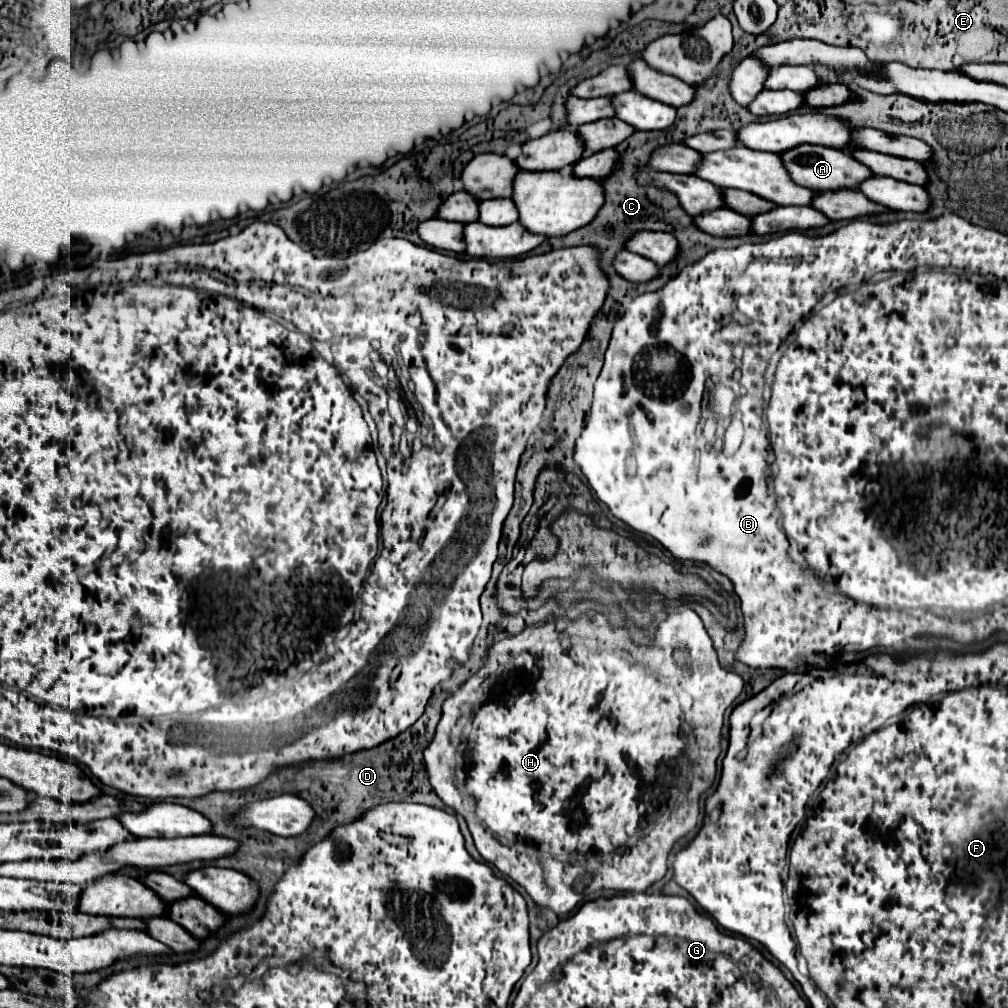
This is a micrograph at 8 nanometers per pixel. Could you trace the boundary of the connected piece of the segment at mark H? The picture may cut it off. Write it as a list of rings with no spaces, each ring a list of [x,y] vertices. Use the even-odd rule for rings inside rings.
[[[693,610],[669,614],[665,626],[661,622],[651,646],[634,644],[625,629],[613,629],[607,624],[607,618],[603,614],[593,614],[593,618],[583,616],[577,622],[557,620],[555,624],[537,624],[533,628],[527,628],[519,636],[509,636],[501,642],[495,642],[489,648],[489,658],[483,662],[479,672],[473,674],[449,700],[445,700],[443,718],[437,725],[429,748],[423,751],[425,766],[429,770],[431,784],[437,796],[446,806],[455,808],[465,818],[479,854],[503,874],[511,876],[519,886],[523,886],[537,906],[551,908],[557,914],[569,914],[579,902],[587,900],[585,896],[597,890],[645,892],[653,882],[665,876],[667,856],[673,844],[697,825],[700,814],[699,796],[713,784],[716,775],[716,762],[721,752],[723,714],[741,694],[741,690],[741,676],[721,668],[713,642],[701,618]],[[549,856],[563,862],[561,870],[543,870],[539,858]]]

